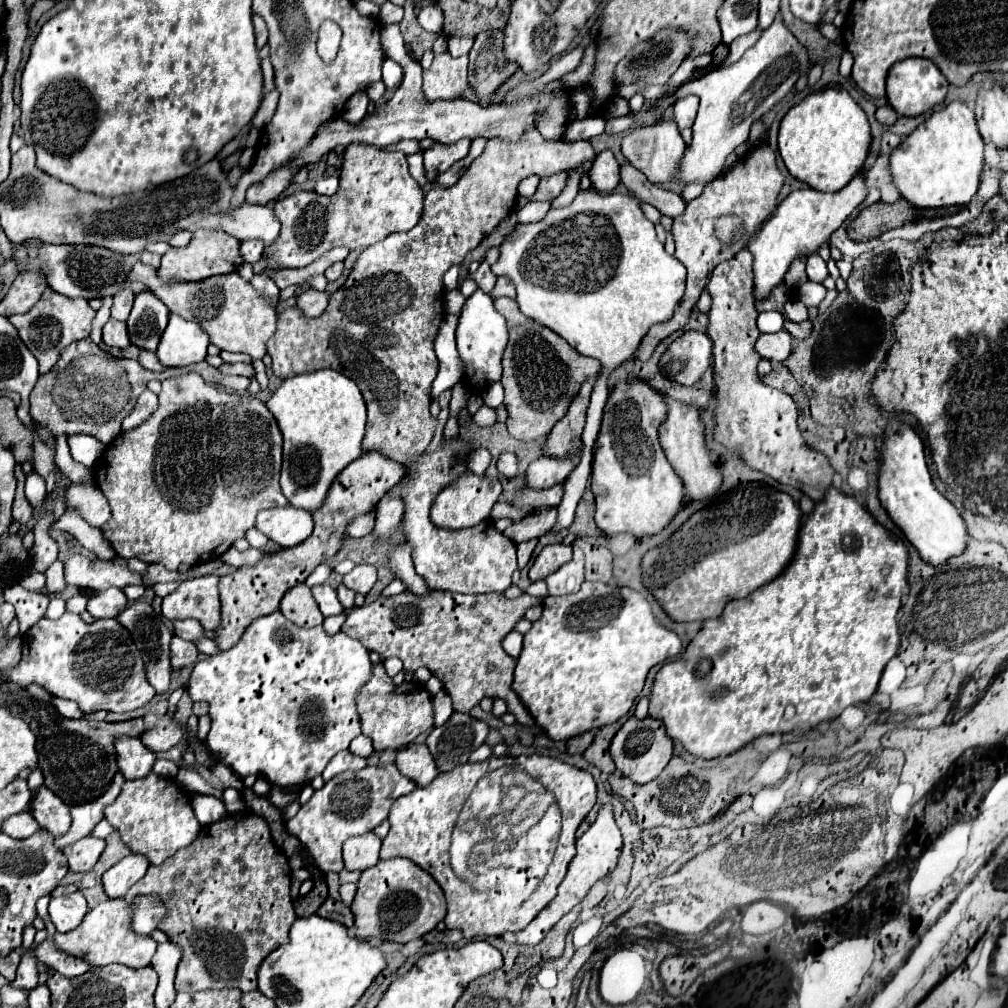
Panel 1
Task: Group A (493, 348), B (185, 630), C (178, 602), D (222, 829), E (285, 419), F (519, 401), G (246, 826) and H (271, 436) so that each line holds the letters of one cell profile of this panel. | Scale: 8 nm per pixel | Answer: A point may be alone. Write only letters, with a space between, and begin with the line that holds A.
A
B
C
D G
E
F
H

